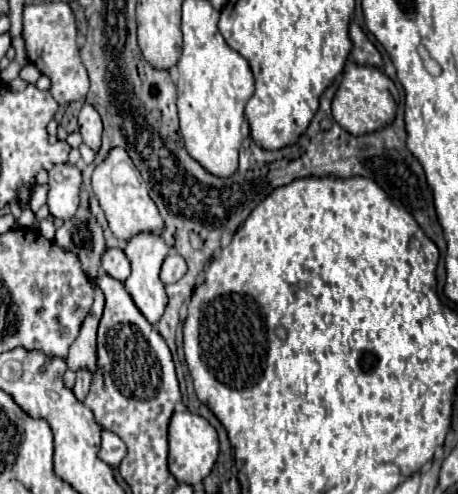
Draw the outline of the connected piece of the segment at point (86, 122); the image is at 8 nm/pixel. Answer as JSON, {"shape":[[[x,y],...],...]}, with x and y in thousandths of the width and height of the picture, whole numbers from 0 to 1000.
{"shape":[[[183,206],[179,223],[170,231],[170,251],[175,251],[175,271],[183,279],[183,291],[192,291],[205,308],[214,308],[218,271],[223,271],[223,243],[197,206]]]}

